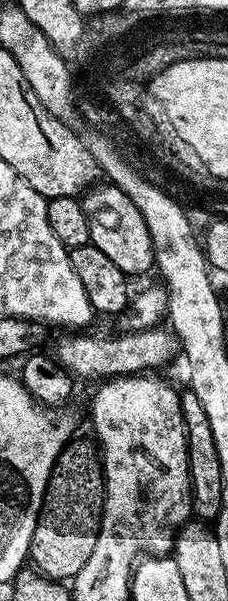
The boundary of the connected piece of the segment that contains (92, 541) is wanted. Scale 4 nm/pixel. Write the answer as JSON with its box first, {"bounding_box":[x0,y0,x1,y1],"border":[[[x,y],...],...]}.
{"bounding_box":[29,439,106,583],"border":[[[71,439],[60,451],[42,496],[36,531],[32,531],[29,564],[42,576],[59,583],[69,582],[80,571],[80,567],[88,563],[88,558],[96,548],[96,535],[102,522],[106,479],[102,475],[99,446],[90,441]]]}

